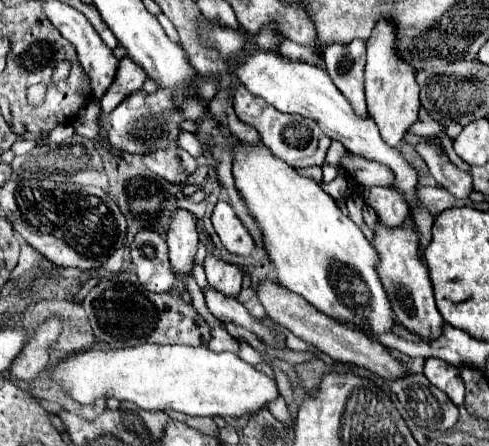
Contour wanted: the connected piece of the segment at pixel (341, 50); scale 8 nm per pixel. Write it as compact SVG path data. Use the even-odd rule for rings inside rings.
M352 40L348 46L332 44L324 48L324 68L328 76L360 118L368 116L364 102L364 56L366 44L360 40Z

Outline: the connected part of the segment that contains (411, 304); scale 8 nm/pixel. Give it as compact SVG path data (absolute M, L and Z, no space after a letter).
M378 224L376 228L376 238L374 238L374 248L380 256L380 282L384 284L388 298L392 300L394 312L396 312L396 320L408 328L410 332L414 332L416 336L420 336L424 342L432 342L436 338L442 336L442 328L444 328L444 320L436 308L434 302L434 288L432 288L432 278L430 278L430 270L424 262L424 256L420 254L420 238L416 236L416 232L404 232L400 228L384 228L382 224Z

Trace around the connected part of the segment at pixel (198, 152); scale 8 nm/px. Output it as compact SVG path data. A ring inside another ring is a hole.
M182 132L180 138L176 140L176 144L178 144L178 148L186 150L186 152L192 154L194 158L198 158L198 156L202 156L202 154L206 152L206 148L204 148L204 146L198 142L198 138L196 138L194 134L190 134L190 132Z

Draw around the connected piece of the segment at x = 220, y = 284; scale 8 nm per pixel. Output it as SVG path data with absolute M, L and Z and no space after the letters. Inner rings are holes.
M206 256L204 270L206 270L206 276L208 276L208 284L214 290L222 292L224 296L238 298L238 292L240 292L240 286L242 286L242 272L236 266L222 262L214 256Z

